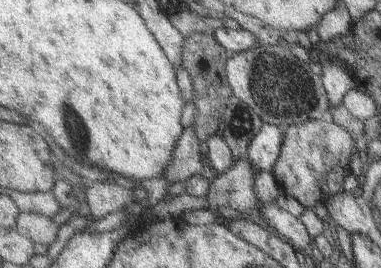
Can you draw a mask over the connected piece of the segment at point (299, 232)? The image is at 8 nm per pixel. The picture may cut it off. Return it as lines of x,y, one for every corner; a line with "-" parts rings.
283,209
271,212
269,216
269,224
273,225
285,239
289,239
295,248
309,249
312,237
301,217
295,217

